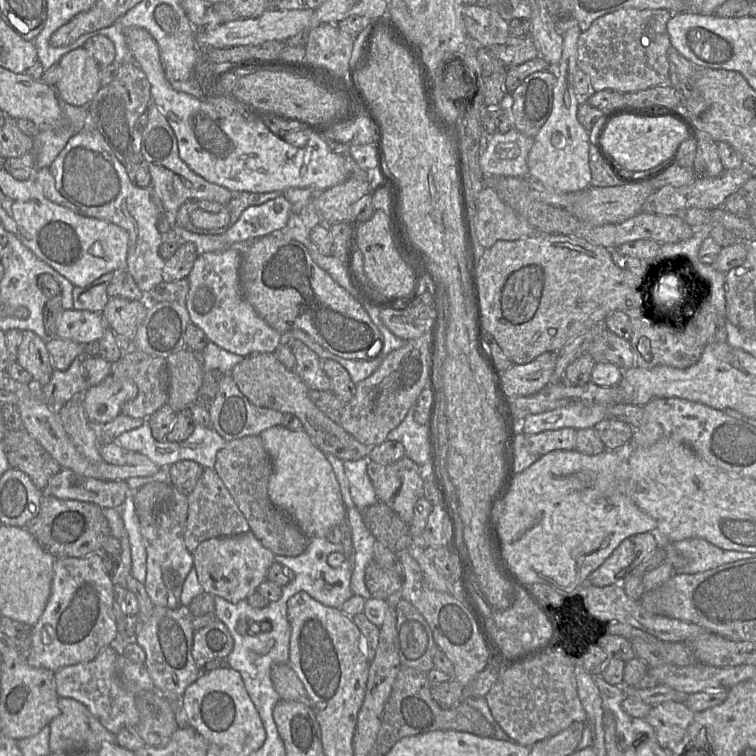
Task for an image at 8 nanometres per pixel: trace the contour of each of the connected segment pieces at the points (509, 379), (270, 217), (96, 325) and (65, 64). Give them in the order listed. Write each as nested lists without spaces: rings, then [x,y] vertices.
[[[546,352],[532,362],[513,364],[501,372],[501,386],[508,398],[533,395],[548,386],[554,375],[557,353]]]
[[[283,196],[246,208],[223,234],[229,245],[253,241],[282,230],[292,213],[291,203]]]
[[[64,310],[58,320],[54,337],[85,345],[92,341],[99,341],[107,328],[101,313]]]
[[[83,48],[64,55],[58,62],[61,78],[54,86],[58,95],[73,106],[86,106],[101,88],[97,61]]]

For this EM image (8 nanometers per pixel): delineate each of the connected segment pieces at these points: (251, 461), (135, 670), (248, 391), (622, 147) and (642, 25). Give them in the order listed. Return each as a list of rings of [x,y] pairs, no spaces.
[[[259,435],[244,436],[227,441],[216,454],[214,468],[239,510],[247,520],[250,531],[274,555],[295,557],[302,554],[309,538],[285,512],[277,508],[268,496],[268,483],[273,472],[273,461]]]
[[[117,642],[114,644],[104,647],[93,660],[62,667],[54,674],[59,697],[73,698],[84,704],[109,732],[116,735],[122,728],[136,727],[139,722],[134,696],[123,688],[117,671],[123,673],[128,680],[134,681],[144,690],[154,690],[155,687],[145,663],[137,664],[130,661],[124,655],[119,654]]]
[[[252,353],[243,357],[230,372],[239,390],[249,401],[259,407],[271,408],[298,417],[303,430],[313,443],[323,452],[330,453],[342,461],[355,461],[367,458],[372,447],[360,443],[343,427],[328,418],[308,396],[309,388],[295,370],[288,369],[274,353]]]
[[[621,115],[607,125],[601,144],[604,150],[624,169],[648,173],[678,156],[685,141],[690,141],[689,130],[677,119],[670,116],[639,117]]]
[[[625,8],[597,18],[588,30],[581,32],[578,39],[577,66],[589,76],[592,92],[614,90],[630,93],[667,84],[670,75],[668,53],[672,47],[667,23],[672,15],[666,9]]]

